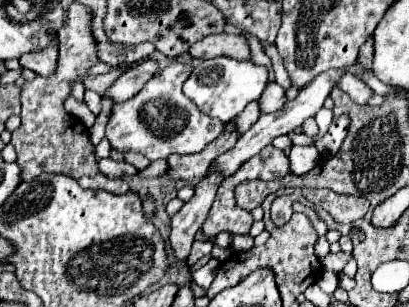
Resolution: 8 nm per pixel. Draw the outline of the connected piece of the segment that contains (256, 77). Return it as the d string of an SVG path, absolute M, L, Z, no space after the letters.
M212 58L202 60L194 66L190 78L184 84L184 94L198 104L198 108L222 120L224 124L230 122L236 114L240 114L246 104L258 100L268 84L268 70L264 66L254 64L252 60L234 60L234 58Z

